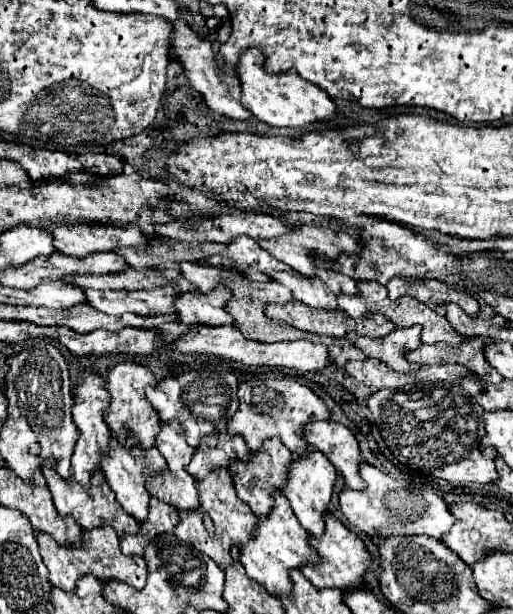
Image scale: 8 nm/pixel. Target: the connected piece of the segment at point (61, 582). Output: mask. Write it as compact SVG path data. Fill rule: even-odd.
M101 526L95 528L93 532L83 532L83 546L81 548L61 548L51 536L41 536L35 534L41 546L41 556L45 566L49 568L49 580L55 588L63 592L73 592L77 590L77 580L83 578L85 574L93 574L101 582L107 580L121 580L137 590L145 588L147 582L147 564L139 556L125 556L119 546L119 536L113 528Z

